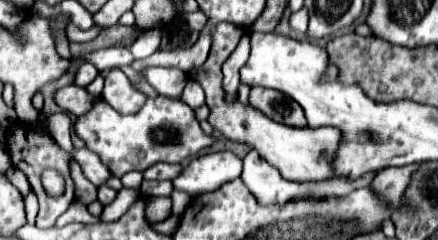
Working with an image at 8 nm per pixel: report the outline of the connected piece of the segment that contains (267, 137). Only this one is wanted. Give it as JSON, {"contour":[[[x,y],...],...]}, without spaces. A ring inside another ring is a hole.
{"contour":[[[221,24],[221,28],[213,30],[213,46],[209,52],[209,58],[203,66],[191,70],[191,78],[197,80],[207,94],[207,106],[211,108],[209,122],[213,128],[217,128],[225,138],[245,142],[247,146],[255,148],[265,160],[269,160],[273,166],[279,168],[281,176],[291,182],[323,182],[335,178],[333,158],[337,156],[339,144],[343,142],[343,134],[337,128],[323,126],[323,128],[291,128],[285,124],[277,124],[269,118],[265,118],[259,110],[251,106],[243,106],[239,100],[229,104],[225,102],[225,92],[221,88],[221,66],[229,58],[229,54],[235,50],[239,38],[243,36],[241,28],[235,28],[231,24]]]}

